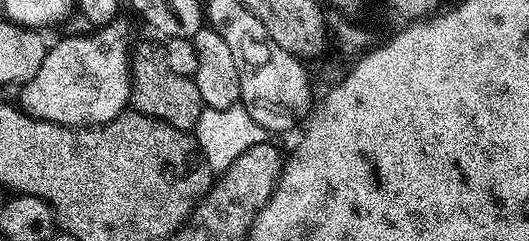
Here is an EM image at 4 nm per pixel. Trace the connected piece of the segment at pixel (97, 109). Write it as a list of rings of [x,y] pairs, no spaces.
[[[116,18],[110,24],[104,24],[92,36],[67,36],[64,40],[59,40],[48,47],[45,54],[45,62],[41,62],[41,70],[37,70],[37,74],[33,74],[33,78],[27,84],[22,85],[23,92],[17,99],[17,104],[22,111],[26,112],[28,116],[44,120],[50,124],[61,124],[64,126],[98,126],[101,124],[108,124],[113,118],[122,116],[125,109],[128,107],[131,98],[131,73],[129,71],[129,44],[127,48],[127,24],[123,18]]]

